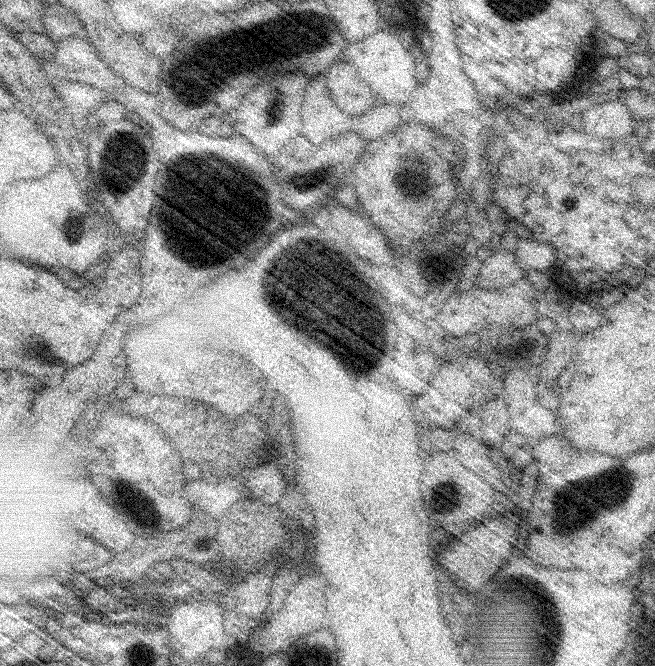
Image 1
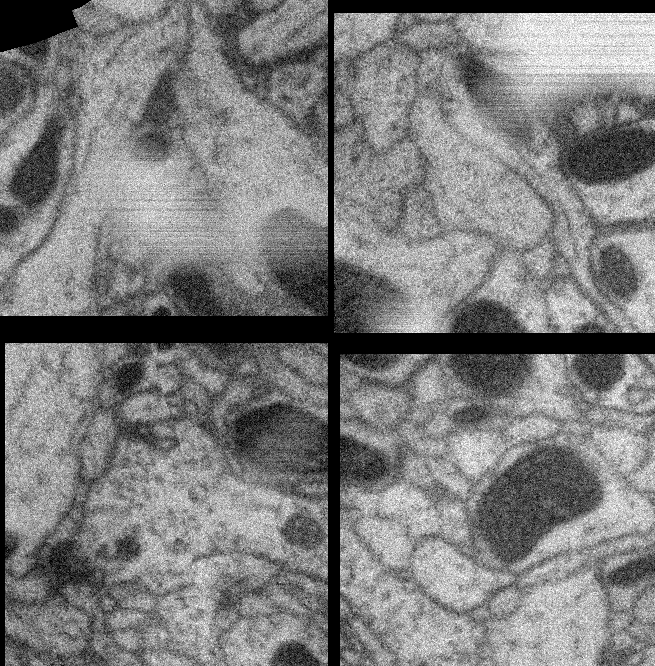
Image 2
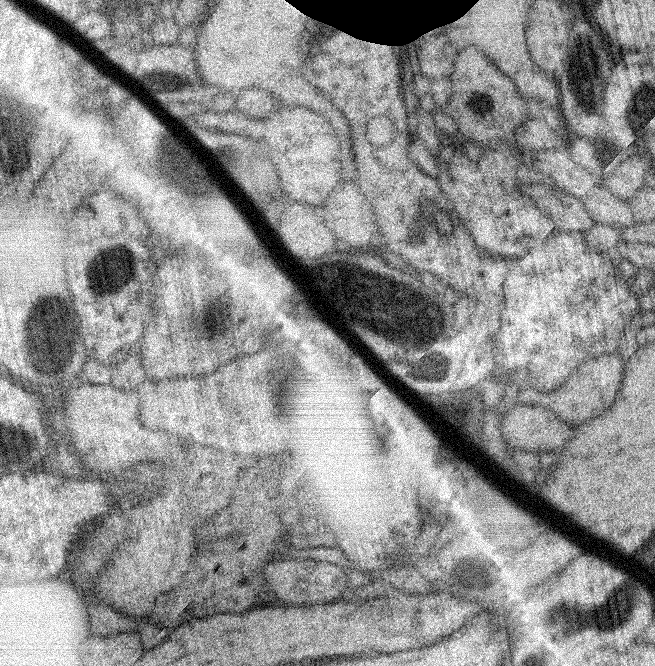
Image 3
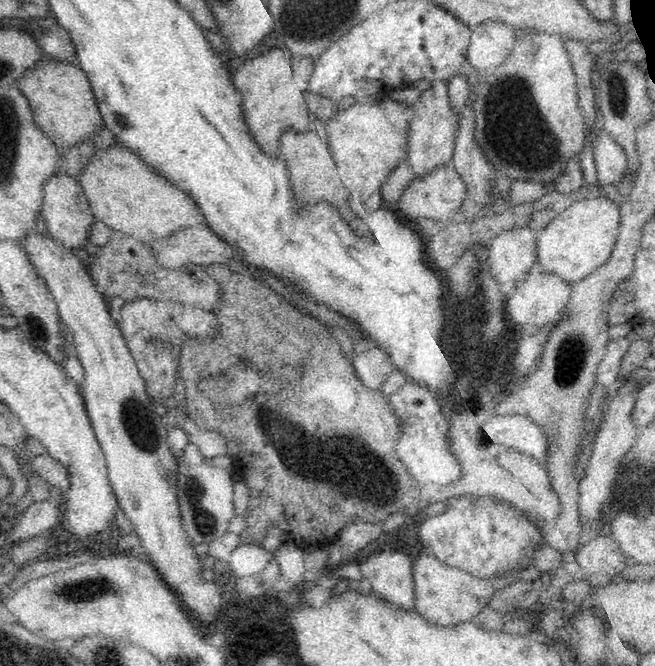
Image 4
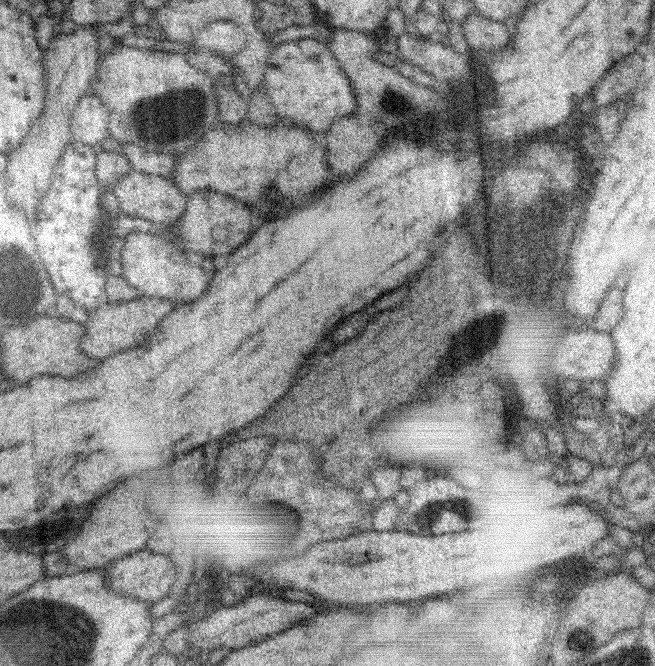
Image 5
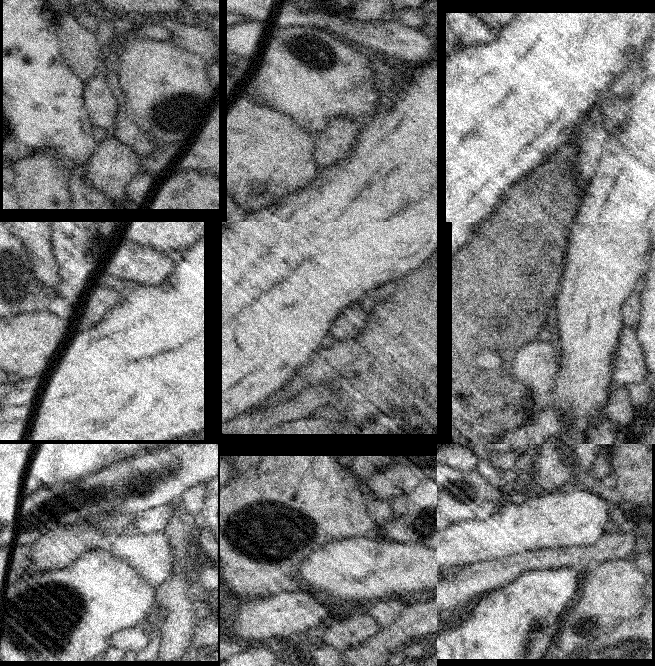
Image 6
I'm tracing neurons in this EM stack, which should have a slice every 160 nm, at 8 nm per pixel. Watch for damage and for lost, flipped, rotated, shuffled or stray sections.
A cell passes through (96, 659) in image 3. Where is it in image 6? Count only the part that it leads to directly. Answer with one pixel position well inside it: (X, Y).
(148, 554)

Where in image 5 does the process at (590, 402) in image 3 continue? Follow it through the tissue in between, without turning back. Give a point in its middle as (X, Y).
(611, 312)

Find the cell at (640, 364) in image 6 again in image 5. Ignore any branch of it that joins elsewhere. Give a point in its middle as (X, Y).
(580, 355)

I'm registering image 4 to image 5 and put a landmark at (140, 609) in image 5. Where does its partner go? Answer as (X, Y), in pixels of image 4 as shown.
(46, 230)

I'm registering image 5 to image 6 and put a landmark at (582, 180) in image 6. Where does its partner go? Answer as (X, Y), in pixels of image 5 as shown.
(576, 169)

